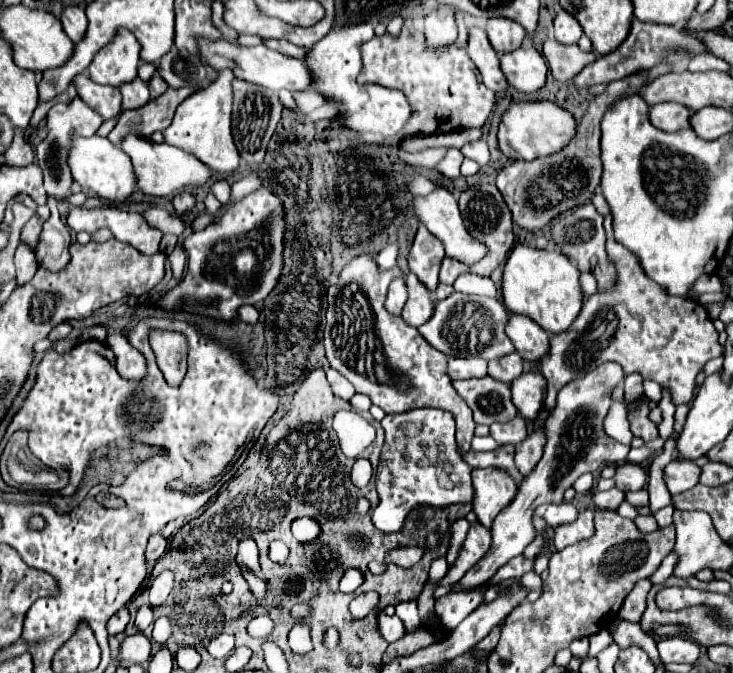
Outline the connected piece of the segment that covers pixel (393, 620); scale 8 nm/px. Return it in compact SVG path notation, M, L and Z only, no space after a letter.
M384 612L378 614L378 630L384 640L392 642L392 638L402 638L404 636L404 626L396 616L388 616Z

